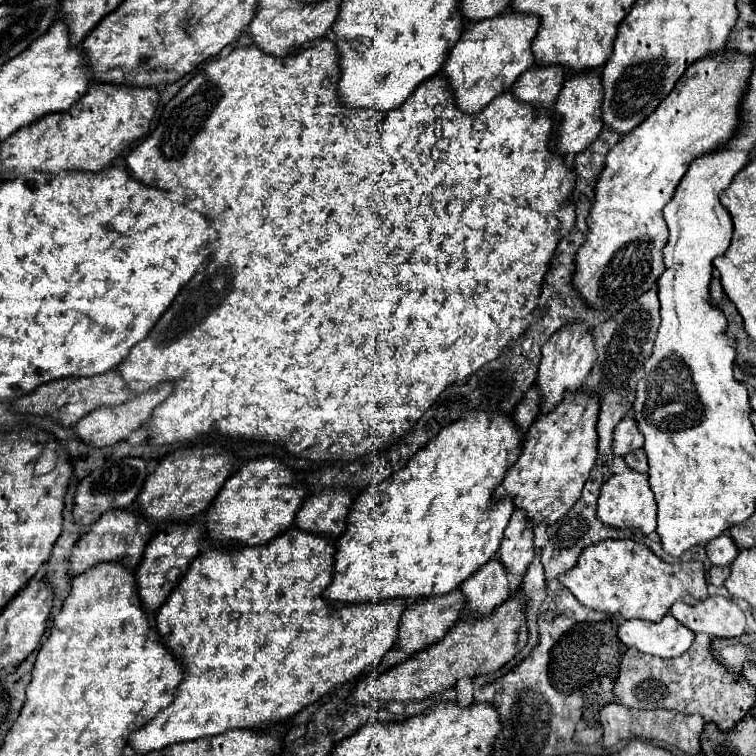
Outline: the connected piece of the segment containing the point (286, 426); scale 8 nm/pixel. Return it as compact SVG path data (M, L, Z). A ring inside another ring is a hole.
M328 38L310 40L304 46L292 50L290 54L286 54L284 58L260 52L260 48L256 44L246 46L246 48L234 48L228 56L216 56L210 62L206 62L204 70L198 70L196 76L186 86L182 86L182 90L166 104L166 112L164 110L160 112L160 118L158 118L156 128L152 130L150 138L146 138L146 142L138 144L128 154L126 168L128 168L128 172L136 180L140 180L140 182L144 182L148 186L166 188L168 192L172 192L182 202L192 204L200 214L208 216L216 224L216 230L218 230L218 240L212 246L212 254L210 254L210 258L206 262L206 268L202 272L202 280L190 280L180 290L180 294L176 296L176 300L164 312L164 316L158 320L158 324L152 328L152 332L148 334L148 338L144 338L144 342L138 342L132 348L132 352L128 354L128 358L118 366L118 370L120 370L120 374L124 374L124 380L128 382L128 386L132 390L136 390L138 394L146 392L148 388L152 388L154 384L164 382L164 380L176 382L174 392L168 396L168 400L164 400L162 404L156 406L154 416L150 418L150 440L154 444L172 444L172 442L178 442L178 440L192 440L192 438L210 434L212 428L216 428L220 434L226 434L226 436L238 436L238 438L266 440L266 442L284 444L294 456L302 456L302 458L316 460L316 462L330 460L330 458L356 460L356 458L360 458L366 452L374 452L374 450L384 448L384 444L388 444L388 440L392 440L392 436L402 436L404 430L408 430L410 426L414 426L414 420L418 420L432 406L432 402L438 398L440 392L446 390L446 386L450 386L450 384L454 384L454 382L470 376L480 366L484 366L486 362L494 360L510 342L514 342L530 326L532 310L538 304L538 296L542 292L542 282L544 282L546 272L550 270L554 250L556 250L558 242L572 232L574 222L576 222L576 208L572 206L572 190L576 186L576 172L574 172L574 168L570 168L564 162L562 154L550 152L550 148L548 148L550 134L552 134L552 124L554 124L552 112L544 110L544 114L542 114L540 108L518 100L512 94L512 90L506 90L500 96L496 96L478 114L466 116L466 112L462 112L462 110L456 108L454 90L448 84L448 78L440 76L440 74L432 76L426 82L422 82L400 108L394 108L394 110L388 110L388 112L376 112L376 110L370 110L370 108L346 108L338 100L338 80L340 80L340 74L342 74L342 70L340 70L340 52L336 52L336 42L328 40Z

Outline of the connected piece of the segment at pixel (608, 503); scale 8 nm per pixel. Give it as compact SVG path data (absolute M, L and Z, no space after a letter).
M626 468L622 474L614 474L610 480L604 482L598 498L596 516L614 528L620 530L642 530L650 534L656 530L656 500L648 484L648 474L640 474L632 468Z

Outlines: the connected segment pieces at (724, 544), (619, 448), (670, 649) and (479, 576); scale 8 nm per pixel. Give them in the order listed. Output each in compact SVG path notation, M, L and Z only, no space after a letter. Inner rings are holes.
M724 534L712 540L712 544L706 544L706 554L714 566L732 566L738 556L738 546L728 534Z
M634 416L622 418L622 422L614 430L614 454L624 456L636 448L642 448L644 436L638 430L638 424Z
M664 616L660 622L648 620L624 620L618 628L618 638L640 652L674 658L688 650L694 642L692 630L684 628L674 616Z
M494 556L468 580L464 580L460 590L468 598L466 614L490 614L510 594L508 572L504 570L504 564Z

